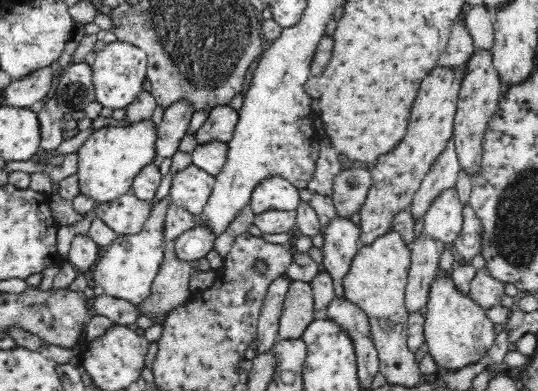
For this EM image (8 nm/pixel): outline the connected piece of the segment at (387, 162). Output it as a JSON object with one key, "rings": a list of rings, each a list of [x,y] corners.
{"rings":[[[437,66],[423,82],[419,96],[413,104],[409,130],[405,138],[387,154],[369,167],[372,184],[365,196],[365,202],[357,210],[359,213],[359,243],[370,245],[376,238],[392,230],[393,219],[401,210],[409,209],[423,177],[445,150],[445,144],[454,131],[454,116],[458,102],[460,83],[465,76],[465,66],[461,70],[445,70]]]}

